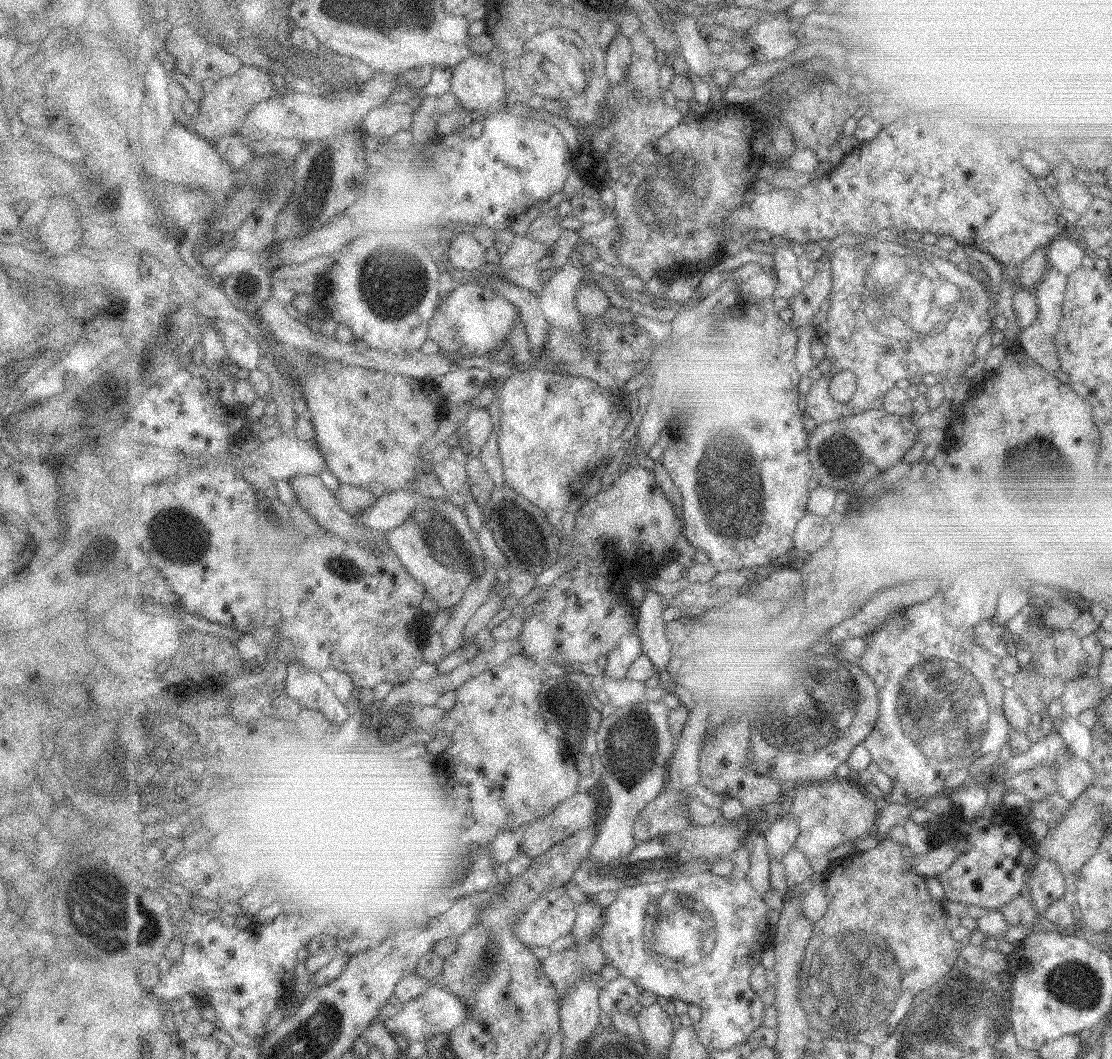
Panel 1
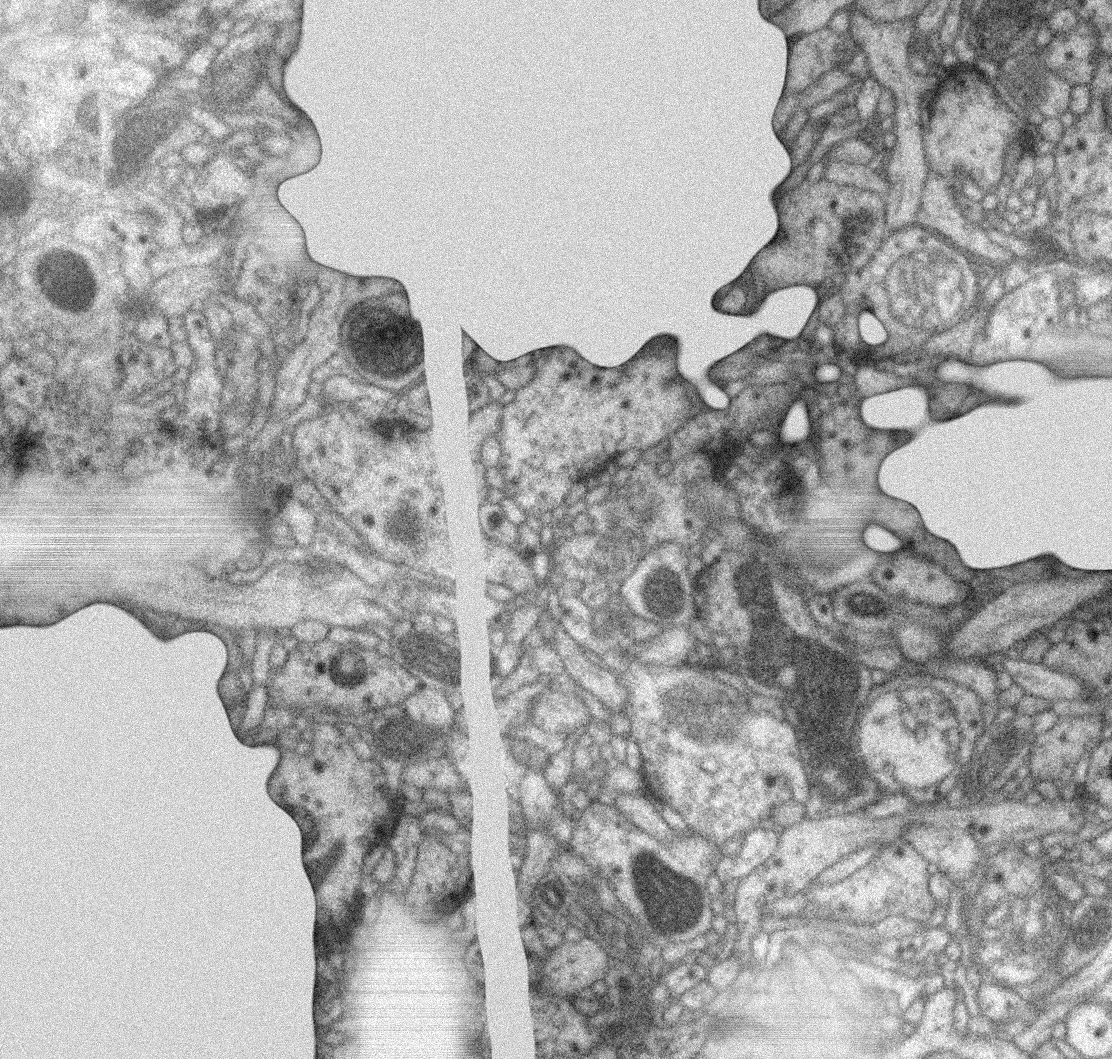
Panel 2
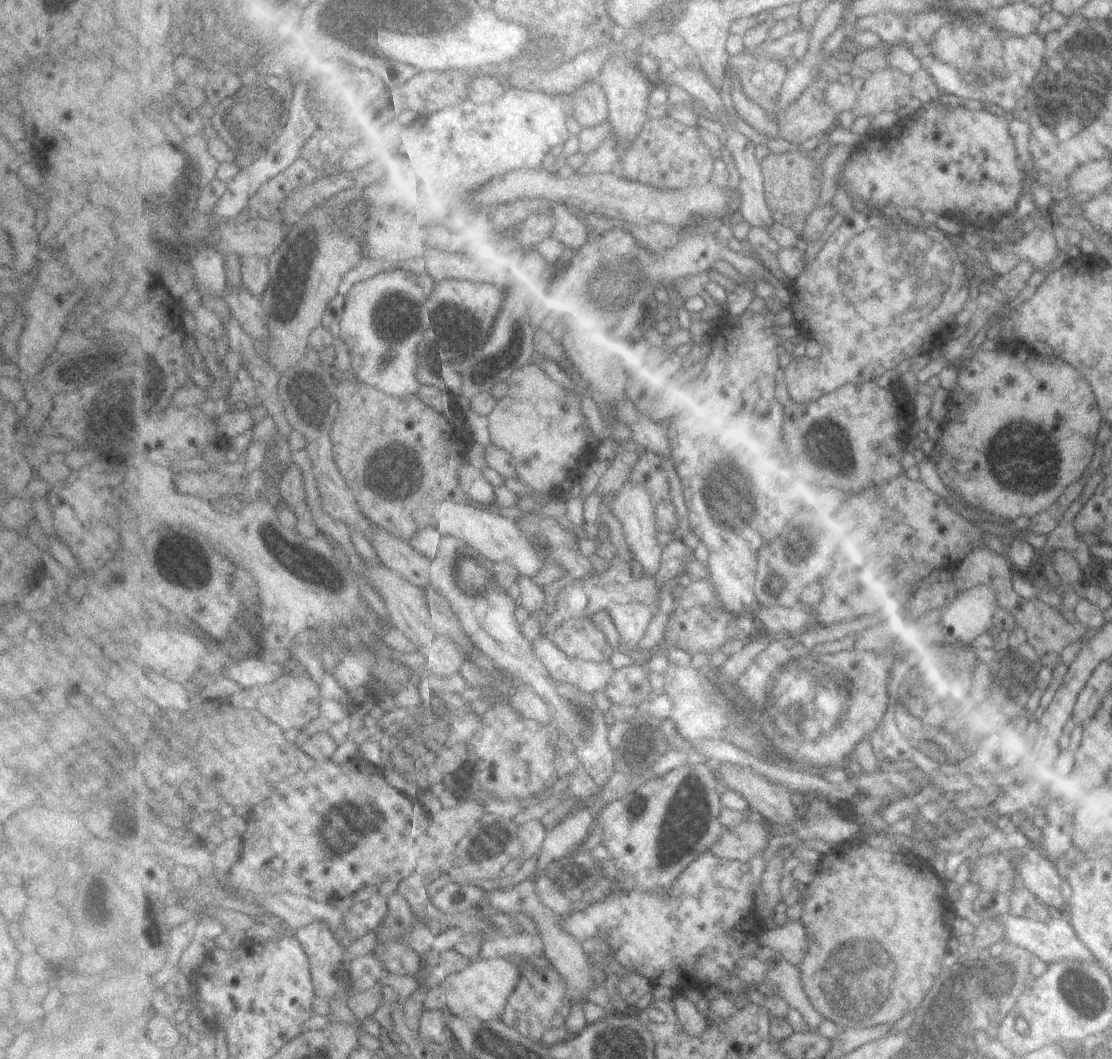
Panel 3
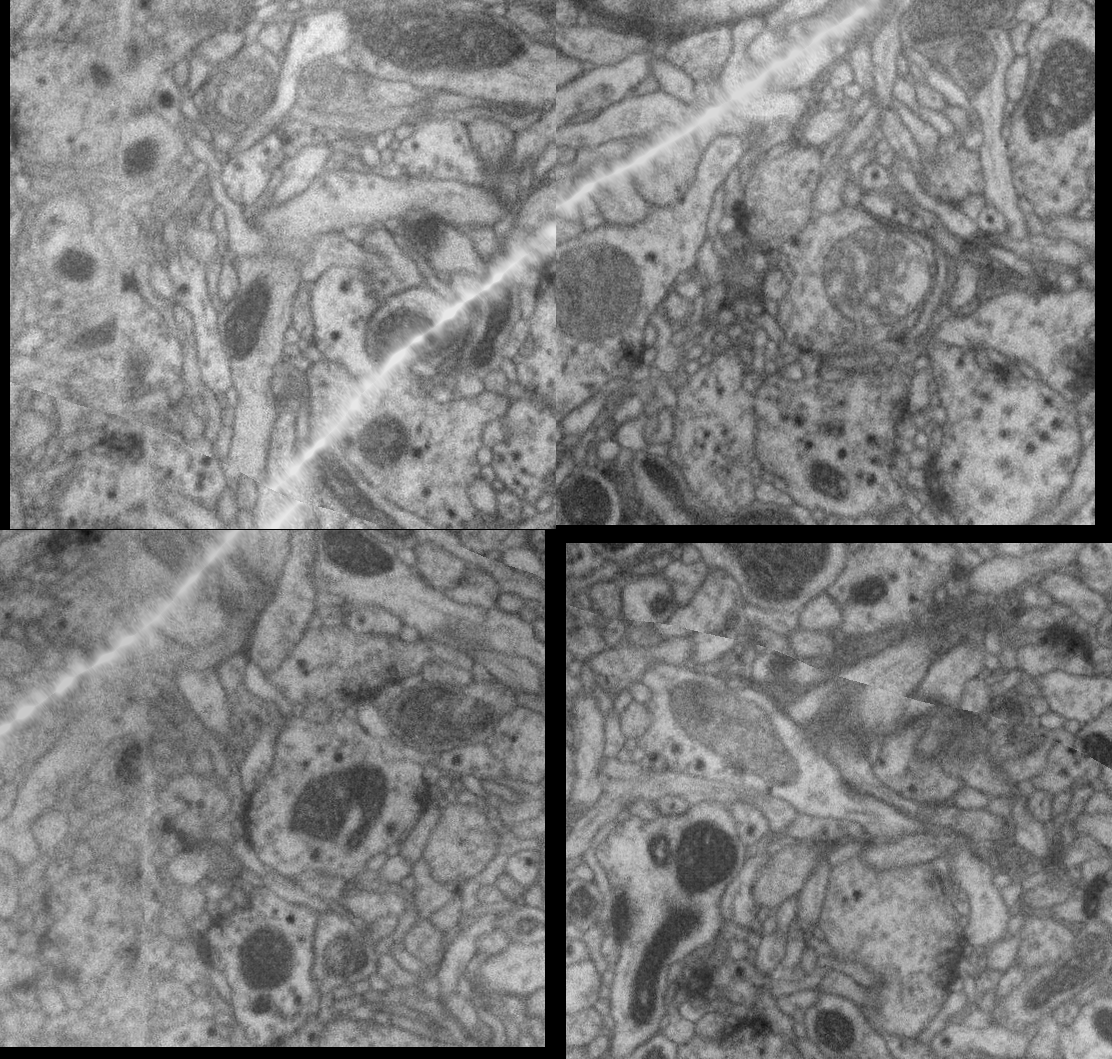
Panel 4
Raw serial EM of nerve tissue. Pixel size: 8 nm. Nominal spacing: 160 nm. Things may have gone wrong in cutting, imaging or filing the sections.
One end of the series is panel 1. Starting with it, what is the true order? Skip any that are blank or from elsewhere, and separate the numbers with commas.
1, 3, 4, 2

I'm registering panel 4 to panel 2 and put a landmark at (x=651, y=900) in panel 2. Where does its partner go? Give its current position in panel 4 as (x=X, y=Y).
(x=661, y=914)

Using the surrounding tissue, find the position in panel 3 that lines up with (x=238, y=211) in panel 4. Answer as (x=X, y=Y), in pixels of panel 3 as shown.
(x=260, y=232)

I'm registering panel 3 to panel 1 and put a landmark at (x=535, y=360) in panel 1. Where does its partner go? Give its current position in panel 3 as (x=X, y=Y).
(x=542, y=352)

